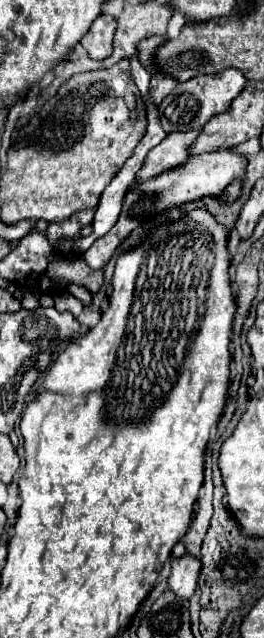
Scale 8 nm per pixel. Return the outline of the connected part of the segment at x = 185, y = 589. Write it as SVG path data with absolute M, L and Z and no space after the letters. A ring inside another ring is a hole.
M185 554L183 558L173 558L169 590L181 600L189 600L195 594L199 570L201 570L201 562L189 554Z

